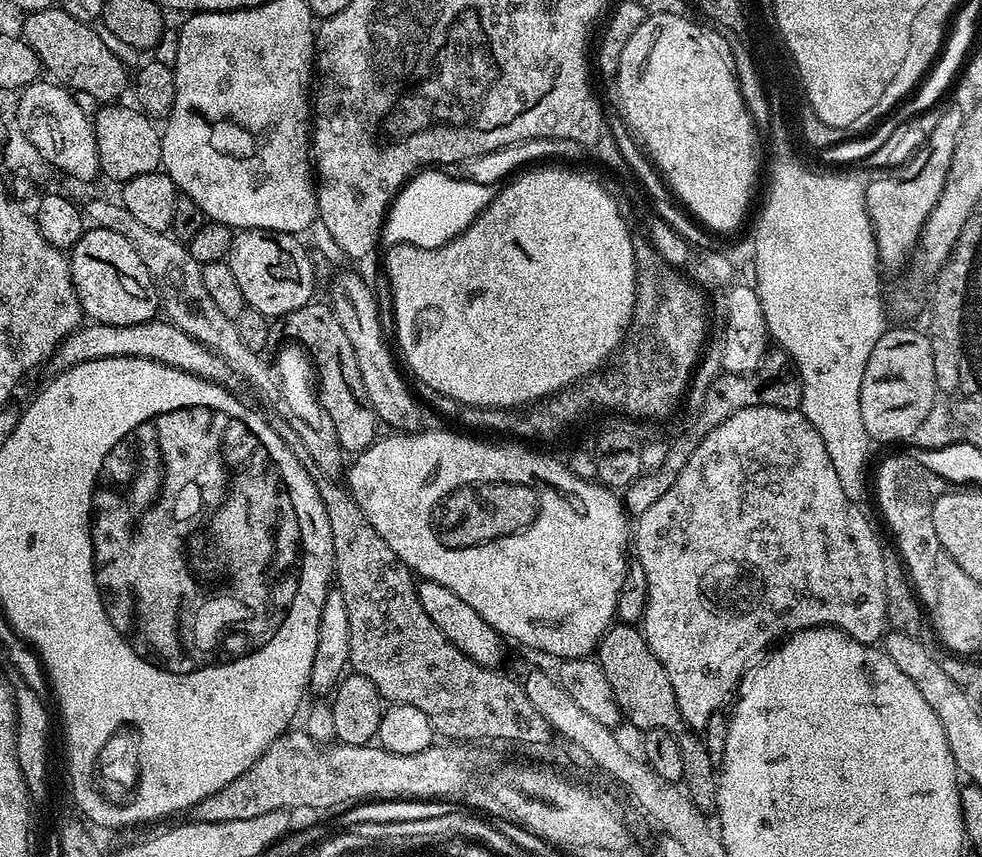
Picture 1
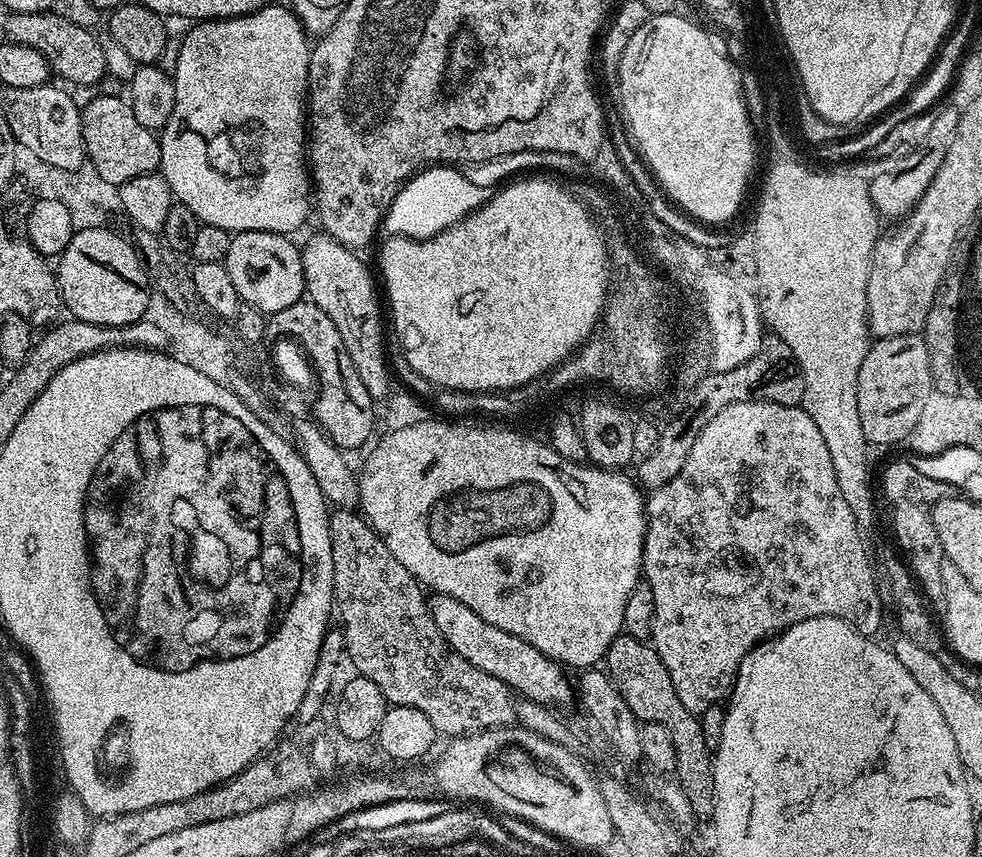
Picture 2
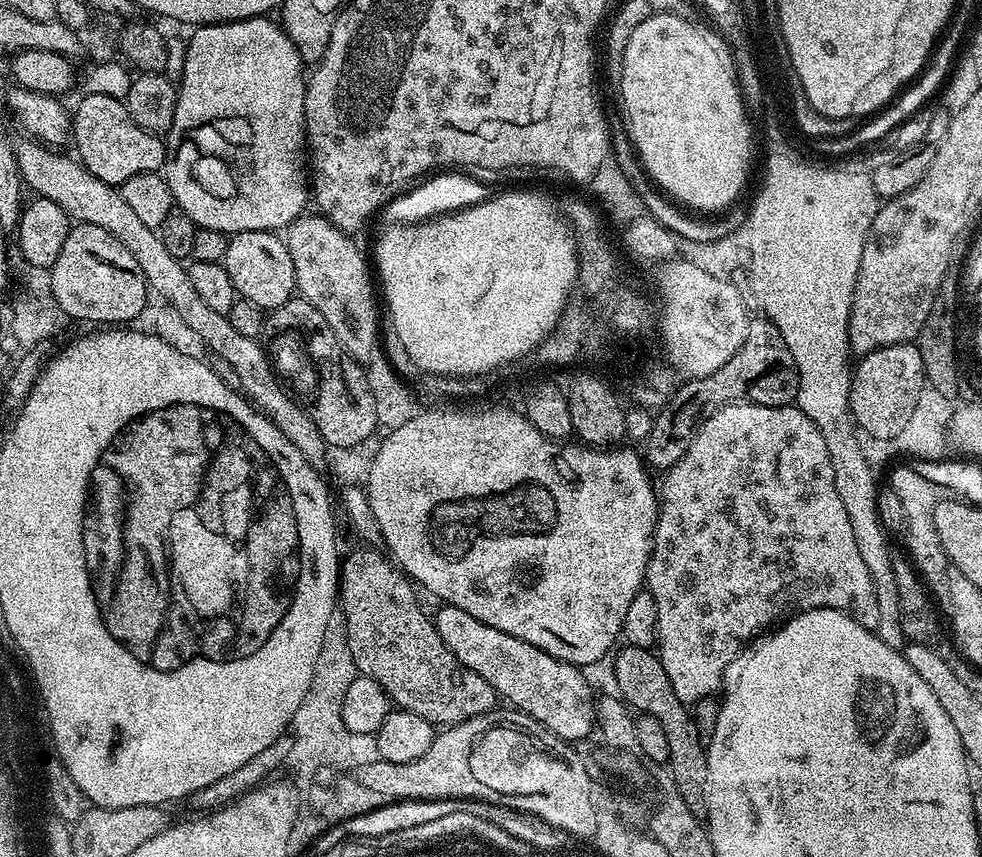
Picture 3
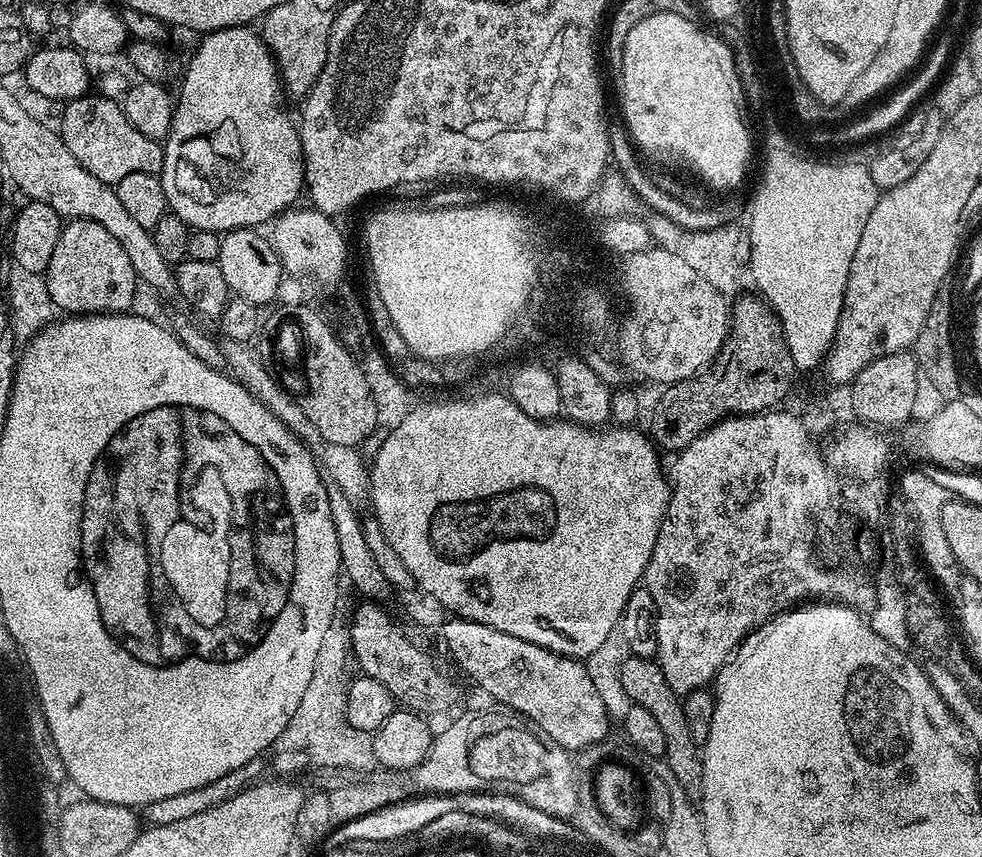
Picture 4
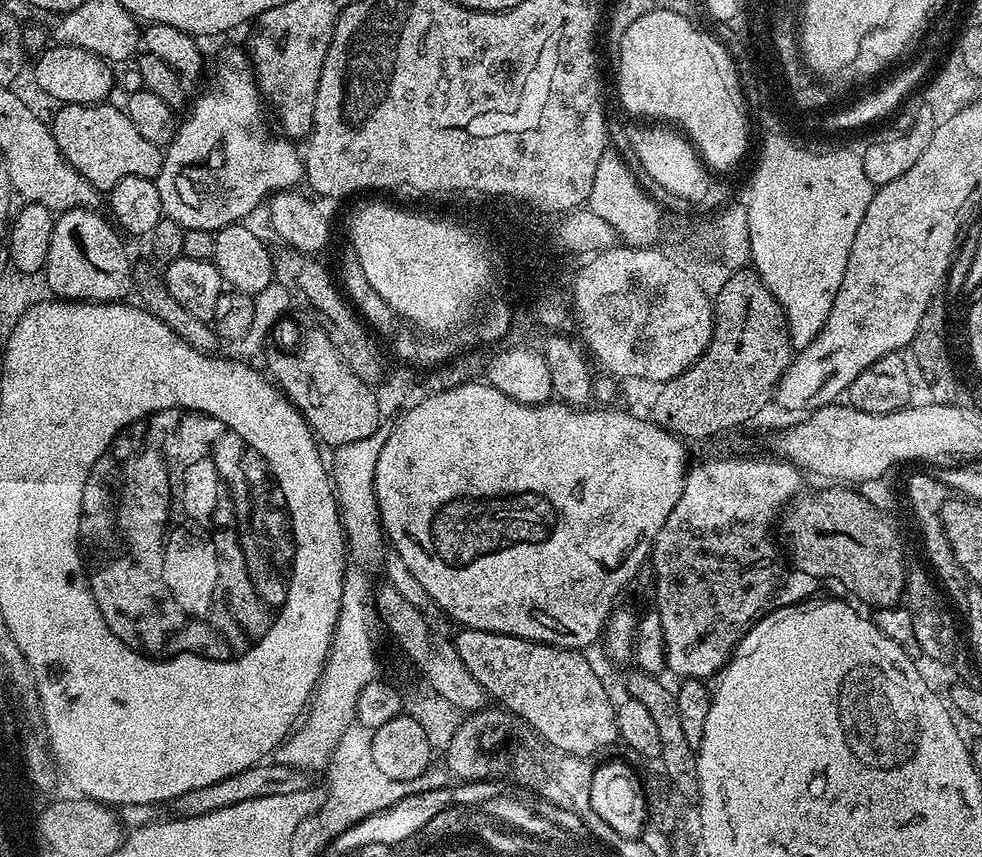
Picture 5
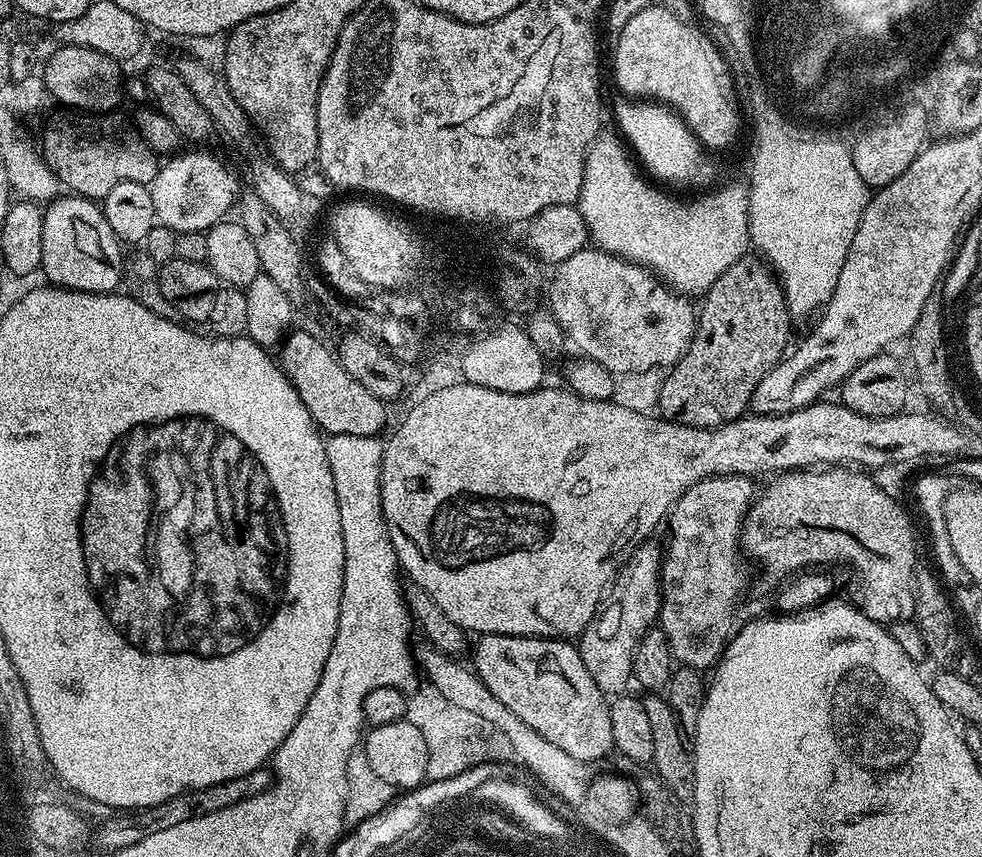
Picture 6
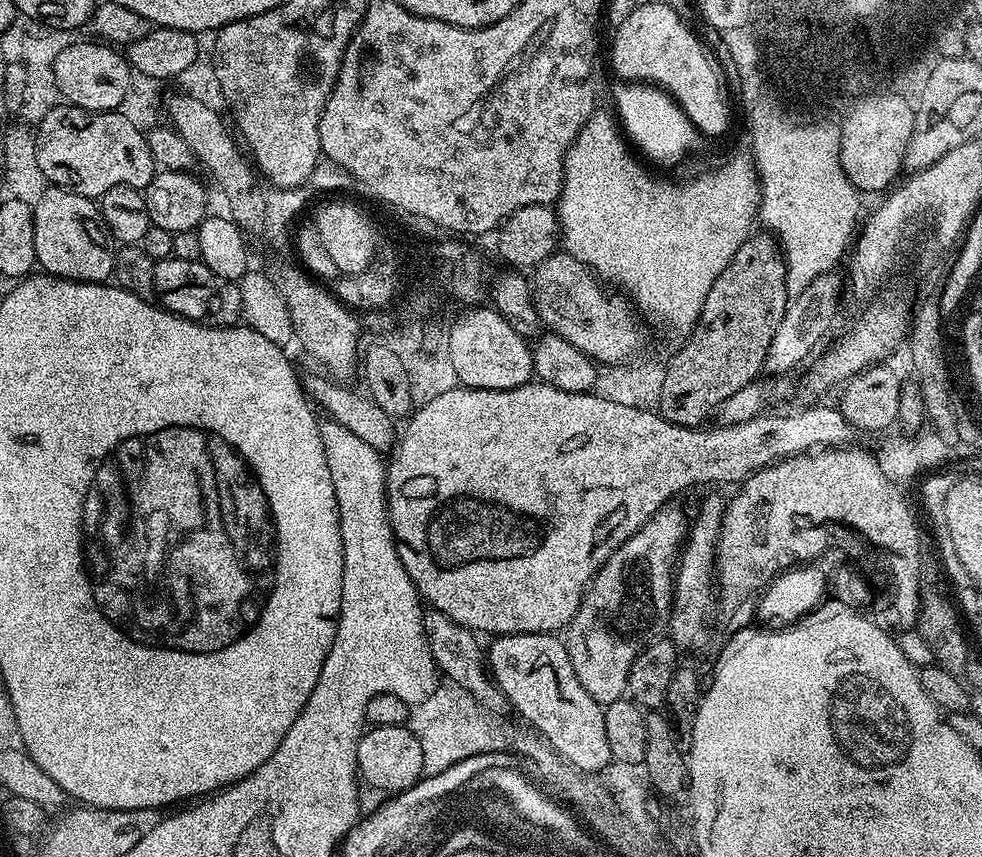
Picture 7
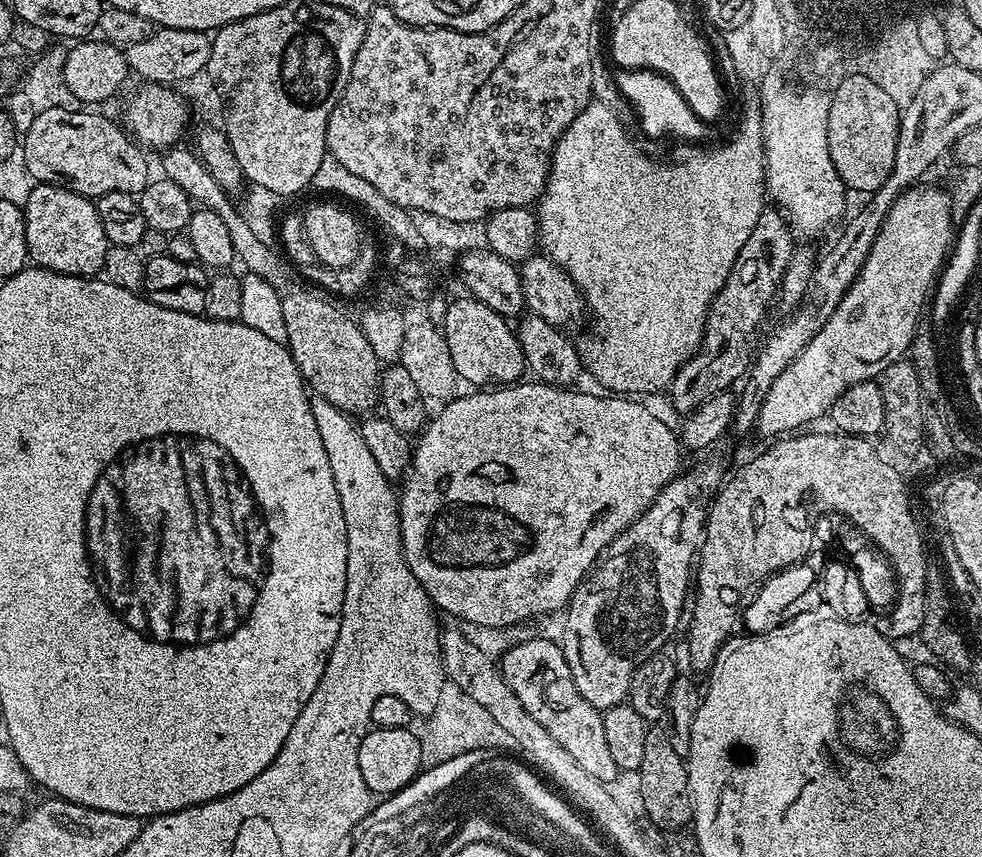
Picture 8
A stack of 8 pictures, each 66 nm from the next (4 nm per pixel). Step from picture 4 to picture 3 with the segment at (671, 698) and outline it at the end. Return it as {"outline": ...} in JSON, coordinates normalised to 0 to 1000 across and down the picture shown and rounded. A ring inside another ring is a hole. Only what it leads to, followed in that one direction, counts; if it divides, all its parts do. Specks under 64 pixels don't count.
{"outline":[[[635,754],[626,762],[623,775],[630,811],[637,823],[643,824],[649,832],[670,838],[670,844],[674,846],[674,852],[682,865],[682,884],[679,895],[699,940],[708,952],[720,953],[721,875],[715,861],[711,861],[709,837],[703,830],[702,823],[695,820],[690,810],[686,810],[686,800],[682,800],[682,791],[678,791],[678,782],[674,777],[671,764],[663,756]]]}

